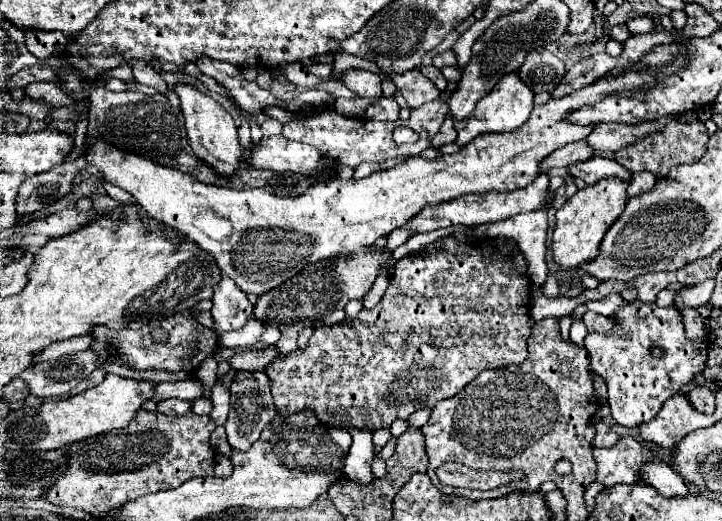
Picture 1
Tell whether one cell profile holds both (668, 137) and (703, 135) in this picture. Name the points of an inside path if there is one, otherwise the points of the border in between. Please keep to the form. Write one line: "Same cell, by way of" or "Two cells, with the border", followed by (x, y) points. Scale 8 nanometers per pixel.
Same cell, by way of (685, 129)

